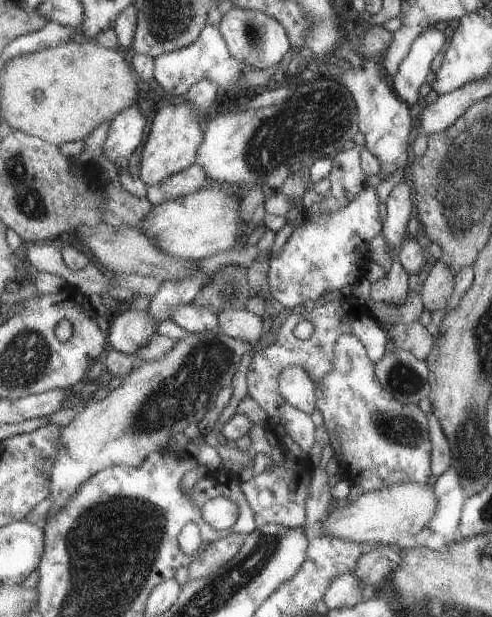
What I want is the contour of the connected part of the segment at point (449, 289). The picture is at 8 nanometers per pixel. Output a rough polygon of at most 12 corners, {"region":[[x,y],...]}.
{"region":[[440,259],[429,269],[425,309],[446,311],[457,275]]}

